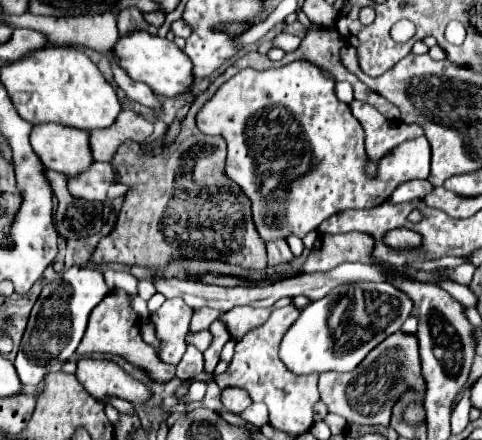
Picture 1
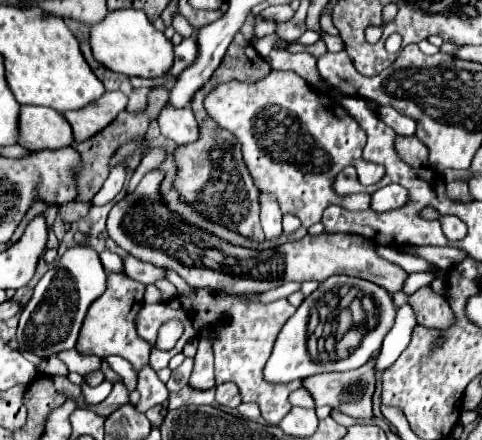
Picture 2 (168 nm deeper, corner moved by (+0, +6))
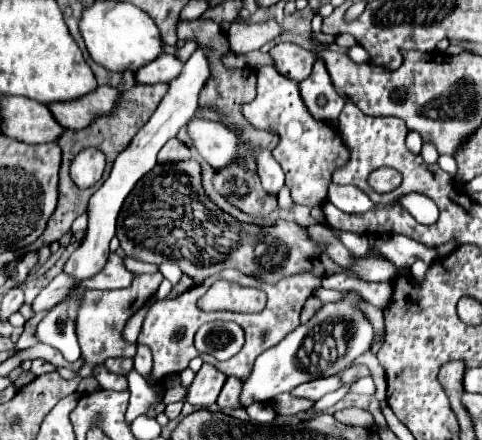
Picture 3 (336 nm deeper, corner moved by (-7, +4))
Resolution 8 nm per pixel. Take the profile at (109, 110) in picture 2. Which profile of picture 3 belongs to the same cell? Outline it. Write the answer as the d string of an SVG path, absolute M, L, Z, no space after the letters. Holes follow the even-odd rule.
M97 87L95 91L79 99L71 99L67 103L51 103L49 111L61 127L79 129L79 127L87 127L91 119L111 111L111 107L115 107L117 97L119 97L117 89Z

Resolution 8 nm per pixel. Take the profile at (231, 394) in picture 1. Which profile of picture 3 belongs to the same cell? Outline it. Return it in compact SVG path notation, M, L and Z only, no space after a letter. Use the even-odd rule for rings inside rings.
M227 377L219 397L217 397L217 405L221 409L225 407L239 407L239 391L241 391L241 381L237 377Z

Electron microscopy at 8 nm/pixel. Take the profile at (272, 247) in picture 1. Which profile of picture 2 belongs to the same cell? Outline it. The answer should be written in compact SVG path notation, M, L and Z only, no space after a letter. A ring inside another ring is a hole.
M260 193L260 203L262 203L262 211L260 211L260 219L262 219L262 229L268 241L278 239L282 235L282 213L276 205L276 201L270 195Z

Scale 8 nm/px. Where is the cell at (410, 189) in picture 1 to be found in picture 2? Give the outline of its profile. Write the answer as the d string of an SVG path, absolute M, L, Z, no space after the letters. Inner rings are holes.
M390 183L382 189L378 189L376 193L372 193L372 209L376 209L376 211L396 209L396 207L404 205L406 199L408 199L406 189L398 183Z

